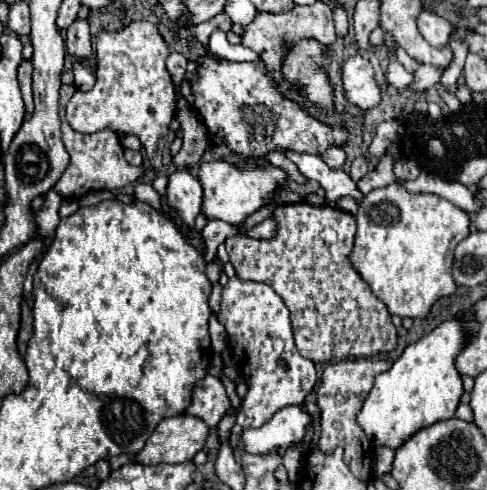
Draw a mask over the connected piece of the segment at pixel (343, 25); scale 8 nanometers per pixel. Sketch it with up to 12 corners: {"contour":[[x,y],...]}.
{"contour":[[334,8],[334,22],[336,34],[346,38],[348,34],[348,18],[346,12],[340,8]]}

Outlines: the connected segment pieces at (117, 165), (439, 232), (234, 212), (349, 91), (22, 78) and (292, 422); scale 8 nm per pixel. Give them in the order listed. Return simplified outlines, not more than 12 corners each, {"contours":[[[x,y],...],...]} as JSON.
{"contours":[[[76,86],[60,88],[70,164],[54,186],[64,198],[118,190],[144,174],[114,130],[82,134],[66,122]],[[394,182],[364,196],[348,258],[390,314],[456,292],[464,210]],[[204,162],[198,172],[208,220],[242,224],[286,172],[256,162]],[[360,54],[344,66],[344,94],[360,110],[380,102],[374,70]],[[32,62],[18,70],[26,112],[32,112]],[[284,406],[262,428],[242,432],[250,454],[302,442],[312,416]]]}

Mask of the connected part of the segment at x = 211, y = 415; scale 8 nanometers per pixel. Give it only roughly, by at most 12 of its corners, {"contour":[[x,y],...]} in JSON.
{"contour":[[220,378],[192,386],[184,414],[218,426],[230,398]]}

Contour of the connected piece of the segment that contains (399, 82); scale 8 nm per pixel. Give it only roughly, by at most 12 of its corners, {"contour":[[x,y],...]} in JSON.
{"contour":[[390,60],[386,82],[400,90],[414,76],[406,72],[398,60]]}

